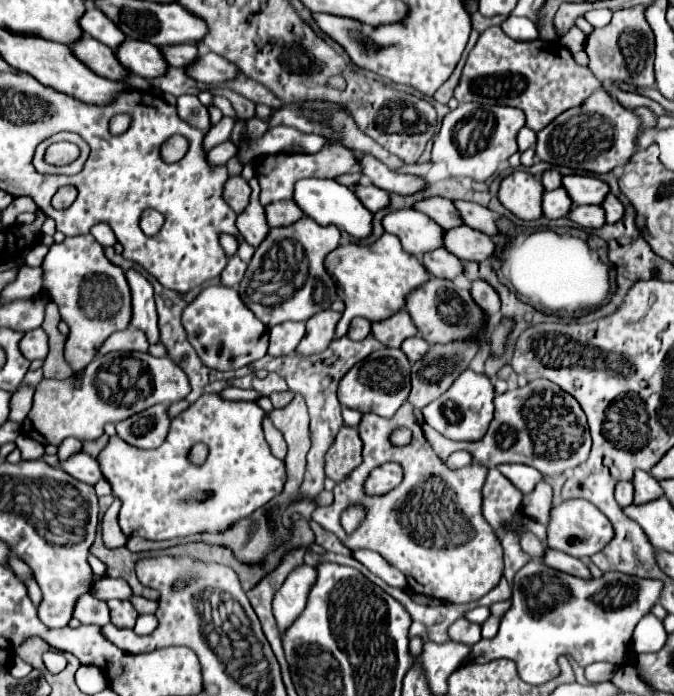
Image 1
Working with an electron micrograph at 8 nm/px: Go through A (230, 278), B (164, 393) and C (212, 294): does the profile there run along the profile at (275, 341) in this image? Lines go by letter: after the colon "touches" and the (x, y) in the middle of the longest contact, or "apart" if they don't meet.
A: apart
B: apart
C: touches (268, 340)

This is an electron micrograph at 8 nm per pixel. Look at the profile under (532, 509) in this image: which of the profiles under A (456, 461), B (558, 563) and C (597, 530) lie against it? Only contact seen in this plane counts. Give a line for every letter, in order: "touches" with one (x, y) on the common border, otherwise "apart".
A: apart
B: apart
C: touches (549, 513)

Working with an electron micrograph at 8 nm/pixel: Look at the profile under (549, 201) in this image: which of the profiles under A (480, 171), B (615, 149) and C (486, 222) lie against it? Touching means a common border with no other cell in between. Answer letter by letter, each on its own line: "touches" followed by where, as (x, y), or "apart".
A: apart
B: apart
C: apart

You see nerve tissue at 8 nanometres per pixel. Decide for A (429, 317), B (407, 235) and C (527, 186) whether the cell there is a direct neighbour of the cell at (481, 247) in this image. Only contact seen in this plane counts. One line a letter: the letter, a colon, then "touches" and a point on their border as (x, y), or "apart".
A: apart
B: touches (442, 238)
C: apart

